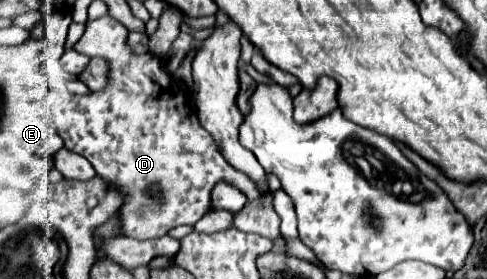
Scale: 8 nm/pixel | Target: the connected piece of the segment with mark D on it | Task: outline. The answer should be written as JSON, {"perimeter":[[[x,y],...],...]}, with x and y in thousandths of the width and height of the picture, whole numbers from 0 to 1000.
{"perimeter":[[[228,57],[179,72],[175,115],[150,172],[158,186],[179,194],[183,208],[207,201],[220,215],[220,308],[207,330],[191,330],[187,344],[146,344],[109,401],[121,487],[133,502],[133,530],[175,559],[195,602],[199,631],[207,631],[224,667],[248,688],[253,731],[240,760],[240,781],[253,846],[277,860],[306,860],[339,846],[359,810],[400,803],[437,746],[433,681],[450,652],[491,674],[507,703],[507,724],[528,717],[532,695],[528,681],[520,681],[520,652],[511,652],[503,624],[478,609],[462,581],[462,566],[454,566],[437,487],[413,452],[396,380],[388,373],[388,351],[380,351],[380,308],[347,265],[326,201],[306,186],[273,194],[261,129],[265,108]]]}

